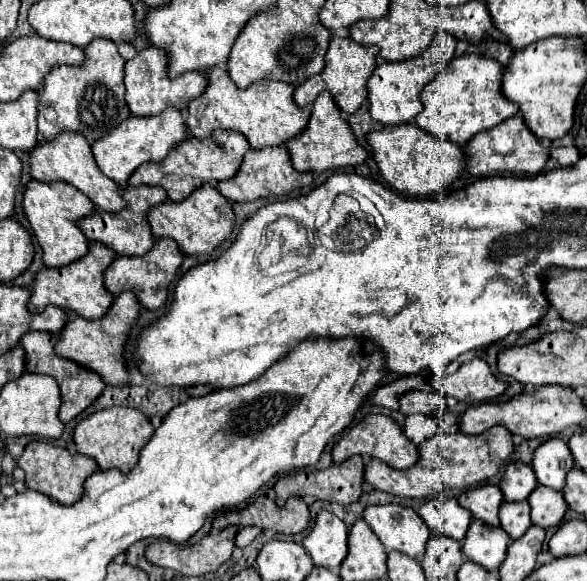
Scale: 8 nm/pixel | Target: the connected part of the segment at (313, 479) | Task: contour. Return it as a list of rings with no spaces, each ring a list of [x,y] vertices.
[[[359,455],[355,457],[349,457],[347,461],[339,463],[339,465],[331,465],[327,469],[321,469],[321,471],[301,471],[301,473],[291,473],[291,475],[285,475],[285,477],[279,477],[277,483],[273,485],[275,489],[275,503],[277,505],[285,505],[285,499],[291,497],[291,495],[297,495],[297,497],[305,497],[305,495],[311,495],[315,499],[323,499],[323,501],[333,501],[333,503],[341,503],[341,505],[347,505],[347,503],[353,503],[361,497],[363,489],[363,471],[365,471],[365,463]]]

